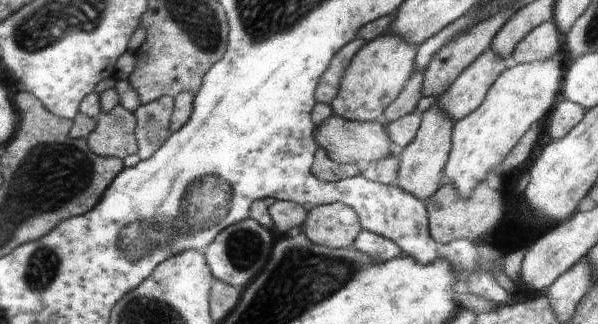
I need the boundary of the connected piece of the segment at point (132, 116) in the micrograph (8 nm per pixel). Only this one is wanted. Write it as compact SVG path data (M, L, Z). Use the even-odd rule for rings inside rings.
M121 103L113 111L97 118L98 127L90 134L90 147L104 157L122 159L141 150L137 134L137 115Z

